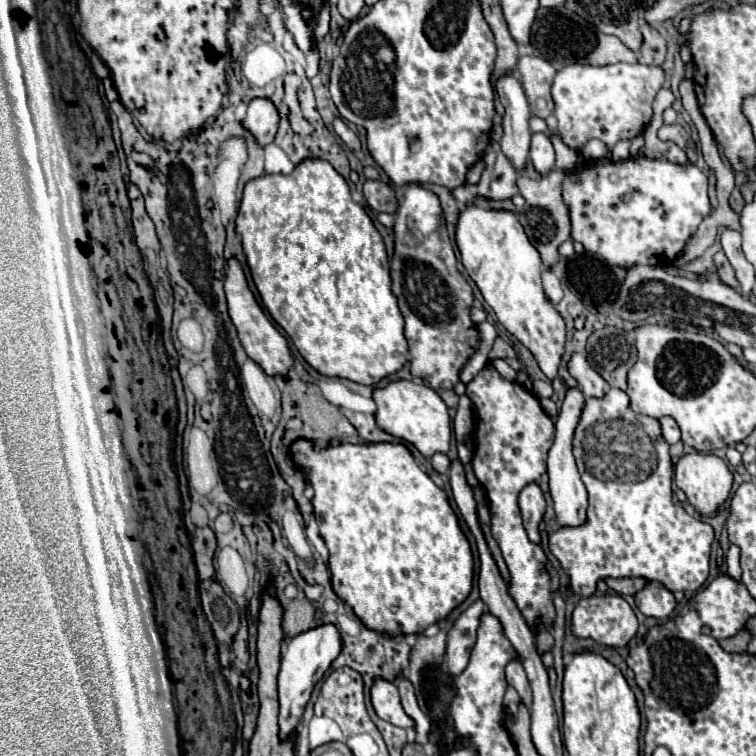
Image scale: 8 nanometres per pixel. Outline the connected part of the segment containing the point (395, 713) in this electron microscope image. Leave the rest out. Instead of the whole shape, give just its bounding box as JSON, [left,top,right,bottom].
[371,677,413,729]

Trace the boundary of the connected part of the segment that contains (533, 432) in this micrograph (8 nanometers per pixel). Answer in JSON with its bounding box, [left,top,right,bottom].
[466,363,555,629]

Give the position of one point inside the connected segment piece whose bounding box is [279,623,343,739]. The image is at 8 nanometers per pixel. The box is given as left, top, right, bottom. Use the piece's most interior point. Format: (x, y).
(309, 654)

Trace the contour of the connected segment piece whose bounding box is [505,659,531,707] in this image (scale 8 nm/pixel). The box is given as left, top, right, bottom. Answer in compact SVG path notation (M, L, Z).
M511 659L505 667L505 675L511 687L517 689L517 693L521 695L521 701L527 703L527 707L531 707L531 687L527 681L527 675L523 671L523 665L517 659Z

